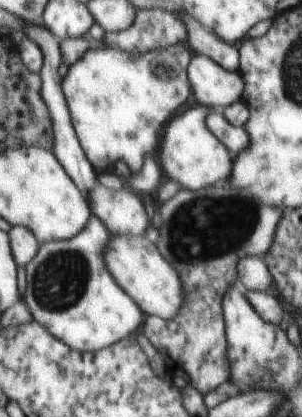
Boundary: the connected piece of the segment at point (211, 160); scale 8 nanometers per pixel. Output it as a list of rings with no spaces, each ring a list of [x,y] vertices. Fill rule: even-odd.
[[[200,105],[194,109],[184,111],[182,115],[176,115],[168,127],[164,129],[164,137],[160,139],[160,165],[166,173],[166,180],[172,180],[174,184],[180,185],[182,190],[198,191],[208,189],[214,185],[226,183],[232,175],[232,159],[236,154],[228,151],[226,143],[216,139],[212,135],[210,127],[206,125],[206,115],[210,112],[224,115],[224,107],[204,107]]]

